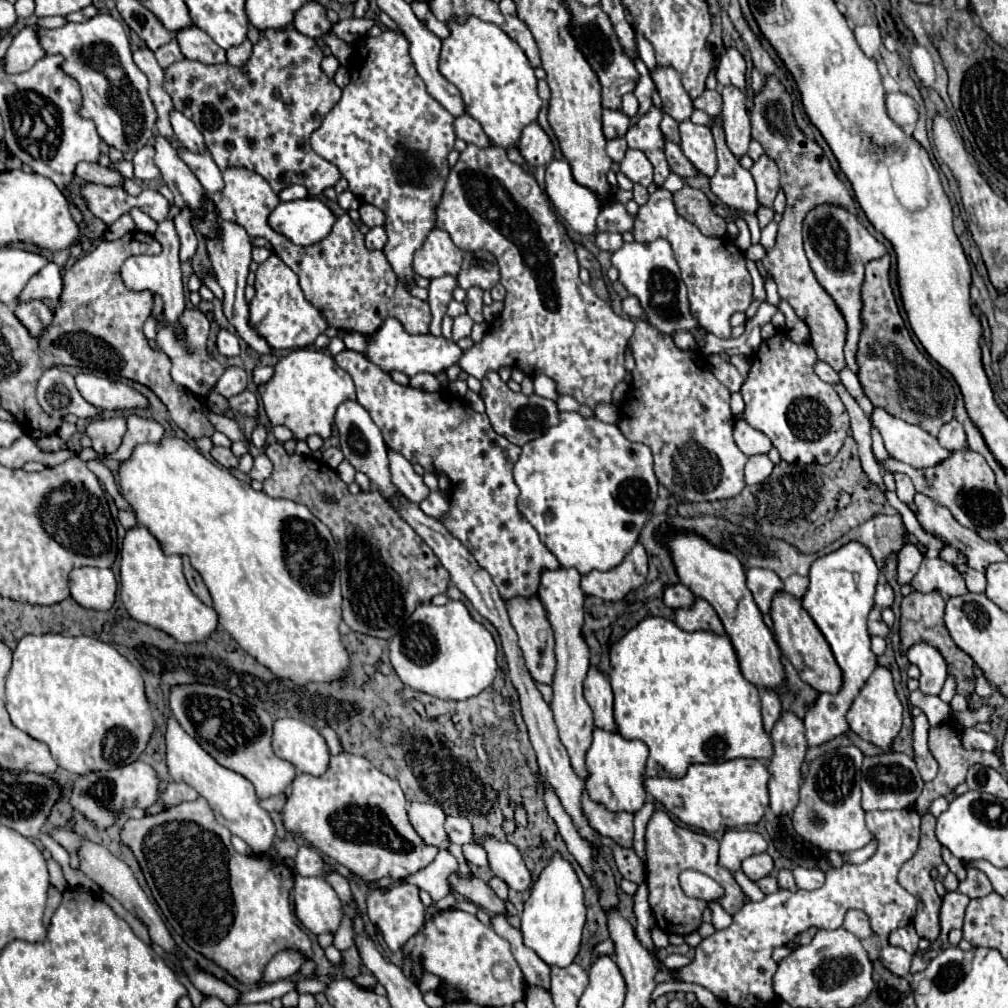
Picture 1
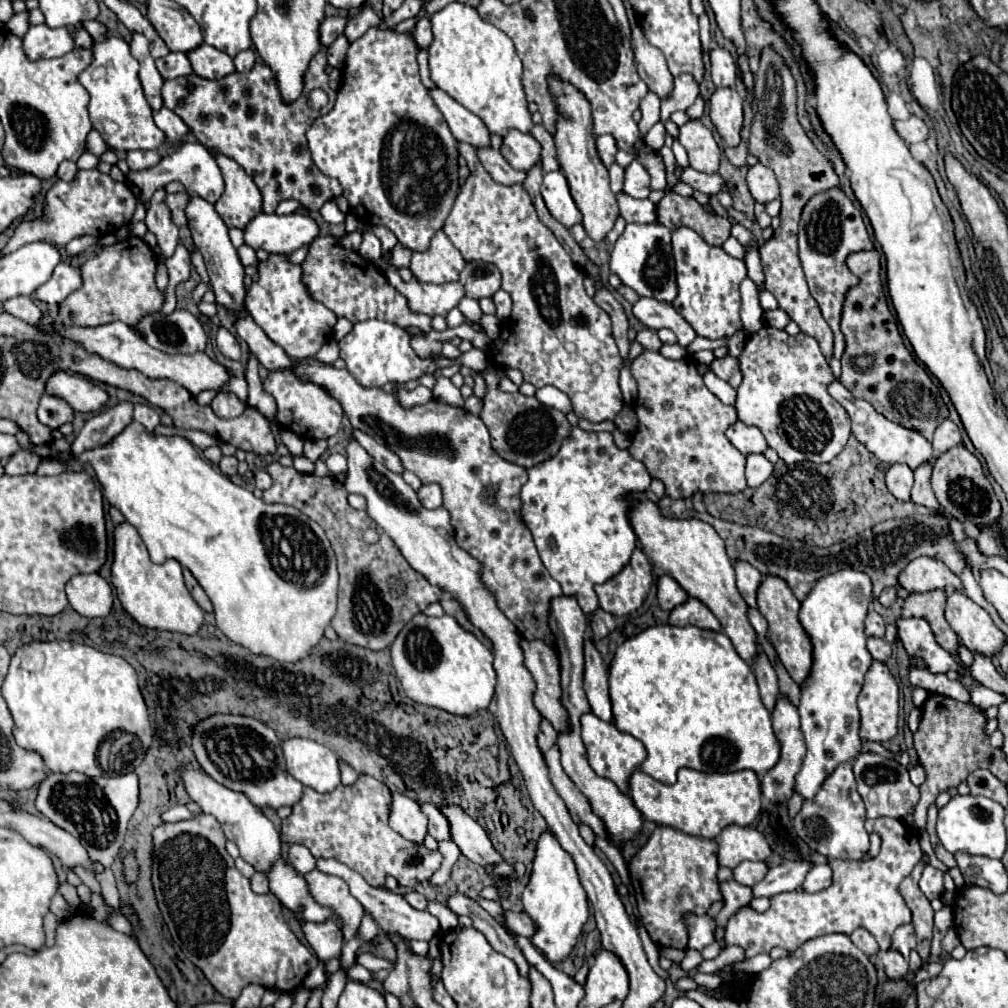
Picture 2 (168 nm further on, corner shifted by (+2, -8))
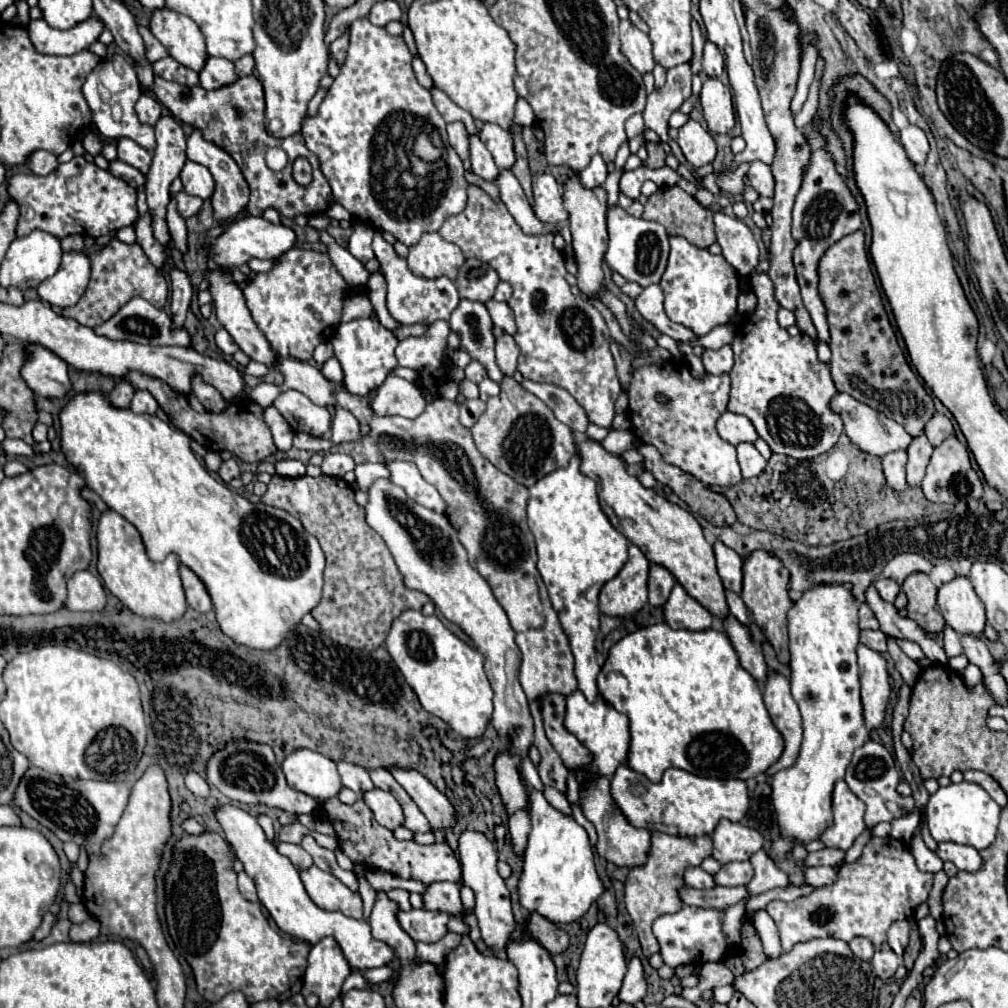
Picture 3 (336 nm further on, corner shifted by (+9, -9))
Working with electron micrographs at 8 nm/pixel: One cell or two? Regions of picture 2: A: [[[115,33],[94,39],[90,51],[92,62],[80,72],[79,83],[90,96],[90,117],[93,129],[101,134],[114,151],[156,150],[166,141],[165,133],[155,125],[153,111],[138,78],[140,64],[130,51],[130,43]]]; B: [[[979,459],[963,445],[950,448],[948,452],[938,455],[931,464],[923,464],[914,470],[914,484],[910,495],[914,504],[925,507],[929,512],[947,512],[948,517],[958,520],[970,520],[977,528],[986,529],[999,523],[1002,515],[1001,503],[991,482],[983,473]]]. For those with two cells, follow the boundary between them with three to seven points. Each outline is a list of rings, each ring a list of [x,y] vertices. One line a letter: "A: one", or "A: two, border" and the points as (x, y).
A: one
B: two, border (932, 465), (929, 482), (932, 492), (942, 509)

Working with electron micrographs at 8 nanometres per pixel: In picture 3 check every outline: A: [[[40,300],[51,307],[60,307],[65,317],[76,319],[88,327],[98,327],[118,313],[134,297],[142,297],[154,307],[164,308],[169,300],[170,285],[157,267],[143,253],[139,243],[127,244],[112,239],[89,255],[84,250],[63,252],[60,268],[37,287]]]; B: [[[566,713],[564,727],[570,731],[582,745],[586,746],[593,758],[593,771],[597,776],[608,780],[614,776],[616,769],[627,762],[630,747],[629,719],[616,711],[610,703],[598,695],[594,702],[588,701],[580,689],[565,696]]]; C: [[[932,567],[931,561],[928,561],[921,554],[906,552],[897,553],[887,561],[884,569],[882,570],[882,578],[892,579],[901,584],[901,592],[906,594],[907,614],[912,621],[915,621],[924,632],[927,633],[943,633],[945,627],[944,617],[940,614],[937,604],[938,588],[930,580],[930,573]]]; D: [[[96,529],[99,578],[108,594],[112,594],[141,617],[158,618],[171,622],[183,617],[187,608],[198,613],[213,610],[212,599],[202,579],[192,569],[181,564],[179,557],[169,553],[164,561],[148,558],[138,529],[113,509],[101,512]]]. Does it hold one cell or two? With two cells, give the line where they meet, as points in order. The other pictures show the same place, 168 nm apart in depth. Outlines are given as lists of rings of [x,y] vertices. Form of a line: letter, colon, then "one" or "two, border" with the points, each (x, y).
A: two, border (89, 255), (90, 273), (85, 289), (73, 305), (62, 309)
B: one
C: two, border (926, 573), (915, 570), (901, 584)
D: two, border (181, 564), (178, 567), (178, 573), (187, 607)

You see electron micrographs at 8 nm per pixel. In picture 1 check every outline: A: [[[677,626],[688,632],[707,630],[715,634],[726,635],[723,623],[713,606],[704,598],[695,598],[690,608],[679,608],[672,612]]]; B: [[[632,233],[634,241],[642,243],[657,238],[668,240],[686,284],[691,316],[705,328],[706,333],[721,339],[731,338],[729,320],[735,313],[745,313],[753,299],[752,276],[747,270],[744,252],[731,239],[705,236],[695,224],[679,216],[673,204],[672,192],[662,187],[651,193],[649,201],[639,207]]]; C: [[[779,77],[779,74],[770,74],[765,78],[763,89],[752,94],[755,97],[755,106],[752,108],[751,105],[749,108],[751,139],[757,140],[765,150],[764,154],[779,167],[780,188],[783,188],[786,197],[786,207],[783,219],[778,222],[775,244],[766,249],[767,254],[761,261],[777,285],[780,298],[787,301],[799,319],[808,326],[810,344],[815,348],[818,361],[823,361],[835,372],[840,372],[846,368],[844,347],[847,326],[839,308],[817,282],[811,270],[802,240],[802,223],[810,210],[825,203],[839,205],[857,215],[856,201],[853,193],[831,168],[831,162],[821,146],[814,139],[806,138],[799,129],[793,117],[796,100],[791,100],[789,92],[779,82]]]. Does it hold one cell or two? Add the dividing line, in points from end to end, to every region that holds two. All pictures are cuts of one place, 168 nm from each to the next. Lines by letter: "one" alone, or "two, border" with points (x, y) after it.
A: one
B: one
C: one

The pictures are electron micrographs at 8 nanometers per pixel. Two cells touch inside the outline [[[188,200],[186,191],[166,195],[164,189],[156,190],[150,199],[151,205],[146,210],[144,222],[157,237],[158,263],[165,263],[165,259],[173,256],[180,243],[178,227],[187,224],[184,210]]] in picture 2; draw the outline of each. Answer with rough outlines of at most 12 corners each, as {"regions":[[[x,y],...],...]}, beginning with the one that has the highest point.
{"regions":[[[156,190],[144,218],[157,238],[158,263],[173,256],[180,243],[178,227]],[[186,191],[164,198],[171,219],[177,227],[187,224],[184,210]]]}

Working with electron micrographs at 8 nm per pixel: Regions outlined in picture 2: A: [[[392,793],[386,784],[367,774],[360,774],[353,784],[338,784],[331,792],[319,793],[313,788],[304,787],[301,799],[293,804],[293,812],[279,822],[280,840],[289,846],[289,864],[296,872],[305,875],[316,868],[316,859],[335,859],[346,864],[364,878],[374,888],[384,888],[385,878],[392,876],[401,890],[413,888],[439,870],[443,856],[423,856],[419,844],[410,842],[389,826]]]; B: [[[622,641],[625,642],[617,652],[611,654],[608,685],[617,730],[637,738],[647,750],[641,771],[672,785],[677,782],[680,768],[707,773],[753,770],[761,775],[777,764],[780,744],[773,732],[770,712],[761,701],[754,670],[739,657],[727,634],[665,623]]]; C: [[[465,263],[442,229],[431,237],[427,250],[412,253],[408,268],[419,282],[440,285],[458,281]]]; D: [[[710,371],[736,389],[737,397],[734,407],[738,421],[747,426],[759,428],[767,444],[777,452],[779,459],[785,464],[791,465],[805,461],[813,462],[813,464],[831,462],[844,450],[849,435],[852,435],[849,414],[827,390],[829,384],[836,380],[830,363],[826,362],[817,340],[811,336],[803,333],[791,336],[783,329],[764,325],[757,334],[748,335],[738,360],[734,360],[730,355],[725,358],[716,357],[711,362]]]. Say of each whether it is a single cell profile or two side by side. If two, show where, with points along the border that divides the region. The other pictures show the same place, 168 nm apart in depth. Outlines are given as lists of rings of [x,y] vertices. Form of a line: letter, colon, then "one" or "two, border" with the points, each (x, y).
A: two, border (289, 847), (293, 843), (300, 843), (316, 858)
B: one
C: one
D: two, border (738, 360), (741, 380), (736, 389)

